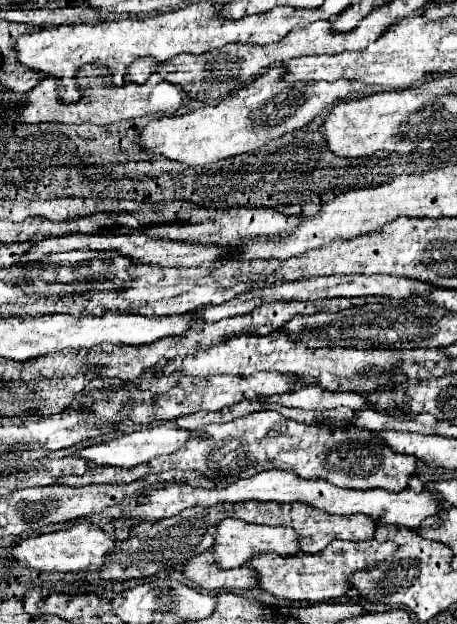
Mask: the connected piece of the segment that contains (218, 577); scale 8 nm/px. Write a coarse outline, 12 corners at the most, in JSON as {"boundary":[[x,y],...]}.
{"boundary":[[210,551],[194,555],[184,575],[206,591],[252,589],[250,567],[218,569]]}

